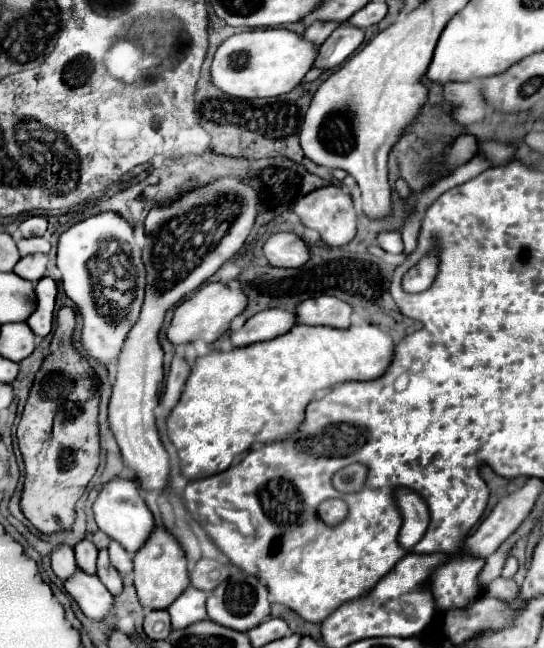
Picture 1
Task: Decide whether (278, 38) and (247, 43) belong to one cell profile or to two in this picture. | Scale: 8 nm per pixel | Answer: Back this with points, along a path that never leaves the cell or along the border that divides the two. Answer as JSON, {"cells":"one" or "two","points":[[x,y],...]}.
{"cells":"one","points":[[262,38]]}

